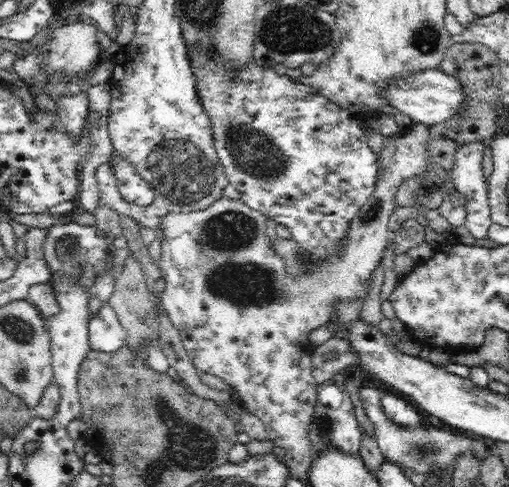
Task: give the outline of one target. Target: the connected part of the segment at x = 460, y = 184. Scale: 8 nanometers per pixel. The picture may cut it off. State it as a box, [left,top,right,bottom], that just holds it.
[451,141,492,239]

